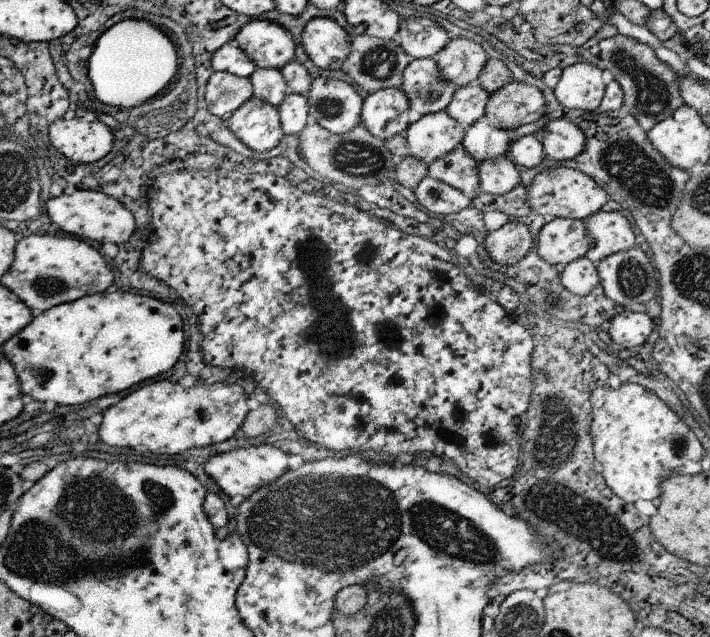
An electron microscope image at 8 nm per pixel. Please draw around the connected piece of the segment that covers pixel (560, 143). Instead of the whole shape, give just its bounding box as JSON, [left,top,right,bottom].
[537,118,586,160]

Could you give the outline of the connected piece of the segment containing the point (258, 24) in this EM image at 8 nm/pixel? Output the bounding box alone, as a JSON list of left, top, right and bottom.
[234,18,296,70]

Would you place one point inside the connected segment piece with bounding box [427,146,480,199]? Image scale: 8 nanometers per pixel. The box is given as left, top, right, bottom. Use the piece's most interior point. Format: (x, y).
(458, 169)

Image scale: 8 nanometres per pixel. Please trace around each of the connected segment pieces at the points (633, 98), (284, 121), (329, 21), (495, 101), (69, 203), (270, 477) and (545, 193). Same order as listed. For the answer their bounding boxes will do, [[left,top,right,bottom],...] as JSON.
[[599,35,683,132],[277,93,309,135],[301,17,351,70],[484,80,546,132],[44,189,137,245],[204,445,305,498],[527,165,609,220]]

